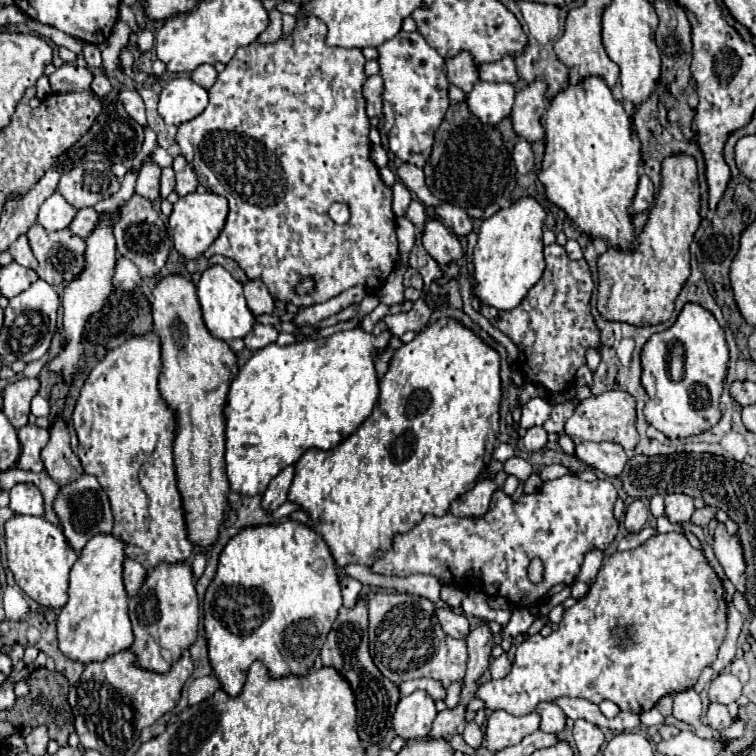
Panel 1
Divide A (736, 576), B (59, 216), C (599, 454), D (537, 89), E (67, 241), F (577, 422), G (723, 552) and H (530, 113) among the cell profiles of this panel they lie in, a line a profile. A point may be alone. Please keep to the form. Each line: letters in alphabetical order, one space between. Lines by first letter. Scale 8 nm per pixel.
A G
B
C
D H
E
F

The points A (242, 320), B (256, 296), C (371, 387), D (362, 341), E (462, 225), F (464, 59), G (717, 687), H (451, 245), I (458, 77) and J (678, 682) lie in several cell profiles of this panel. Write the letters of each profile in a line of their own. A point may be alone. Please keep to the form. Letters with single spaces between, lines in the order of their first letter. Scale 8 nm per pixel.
A
B
C D
E
F I
G
H
J

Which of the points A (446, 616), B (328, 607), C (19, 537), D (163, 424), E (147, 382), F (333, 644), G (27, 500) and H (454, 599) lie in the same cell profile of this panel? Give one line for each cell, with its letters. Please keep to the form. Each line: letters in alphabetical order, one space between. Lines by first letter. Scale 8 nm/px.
A
B
C
D E
F
G
H

